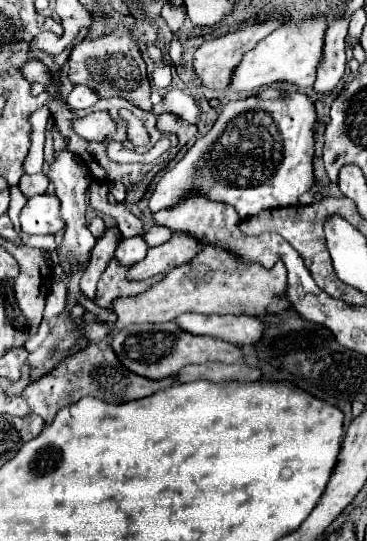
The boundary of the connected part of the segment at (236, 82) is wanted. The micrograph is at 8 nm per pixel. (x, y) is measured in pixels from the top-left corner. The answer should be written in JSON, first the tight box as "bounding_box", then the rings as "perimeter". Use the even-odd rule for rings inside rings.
{"bounding_box":[229,17,327,93],"perimeter":[[[317,17],[317,19],[307,19],[299,25],[281,27],[273,31],[263,41],[259,41],[255,49],[243,55],[241,63],[235,67],[231,75],[229,89],[235,93],[253,93],[259,91],[259,87],[273,83],[291,83],[297,85],[299,89],[311,87],[315,81],[315,69],[321,61],[325,29],[327,29],[325,19]]]}

